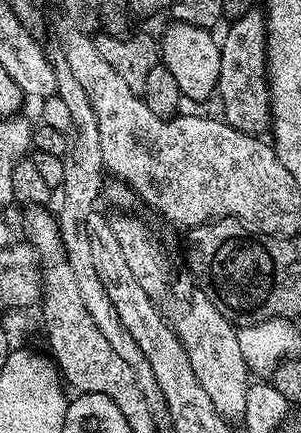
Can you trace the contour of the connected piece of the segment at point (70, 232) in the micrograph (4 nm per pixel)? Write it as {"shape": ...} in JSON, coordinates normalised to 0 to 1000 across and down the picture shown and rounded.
{"shape":[[[229,173],[196,178],[189,217],[206,236],[219,240],[226,254],[233,254],[243,300],[243,314],[223,330],[223,353],[206,363],[209,383],[216,386],[216,413],[203,430],[209,467],[199,469],[196,483],[189,480],[203,561],[216,570],[223,605],[229,617],[243,617],[243,635],[256,635],[256,663],[269,663],[269,691],[282,691],[282,711],[296,718],[296,727],[309,727],[309,746],[322,746],[322,758],[336,762],[336,774],[349,774],[349,783],[362,783],[362,801],[375,801],[375,811],[389,811],[389,820],[402,820],[402,829],[415,829],[415,838],[429,838],[429,848],[449,861],[449,873],[482,912],[482,921],[502,933],[505,954],[518,958],[551,956],[555,935],[542,928],[542,915],[522,894],[522,875],[508,875],[508,848],[495,848],[495,829],[482,829],[482,820],[468,820],[468,801],[455,801],[455,792],[442,792],[442,774],[429,774],[429,764],[415,764],[402,737],[389,737],[389,718],[375,711],[375,697],[362,691],[362,681],[352,679],[342,661],[332,614],[309,607],[309,580],[316,577],[309,520],[289,513],[289,499],[312,487],[329,455],[336,464],[336,443],[349,427],[349,416],[342,418],[342,409],[349,411],[349,383],[342,379],[342,360],[336,358],[336,303],[322,298],[322,266],[309,266],[309,238],[296,238],[296,224],[272,208],[269,192],[256,192],[256,182],[243,182]]]}

